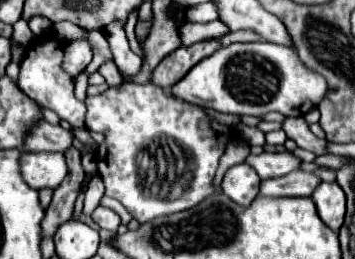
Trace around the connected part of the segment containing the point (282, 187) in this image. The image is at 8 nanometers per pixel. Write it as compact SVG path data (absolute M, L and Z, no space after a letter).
M292 171L282 177L264 179L260 183L262 197L310 197L320 179L314 173Z

